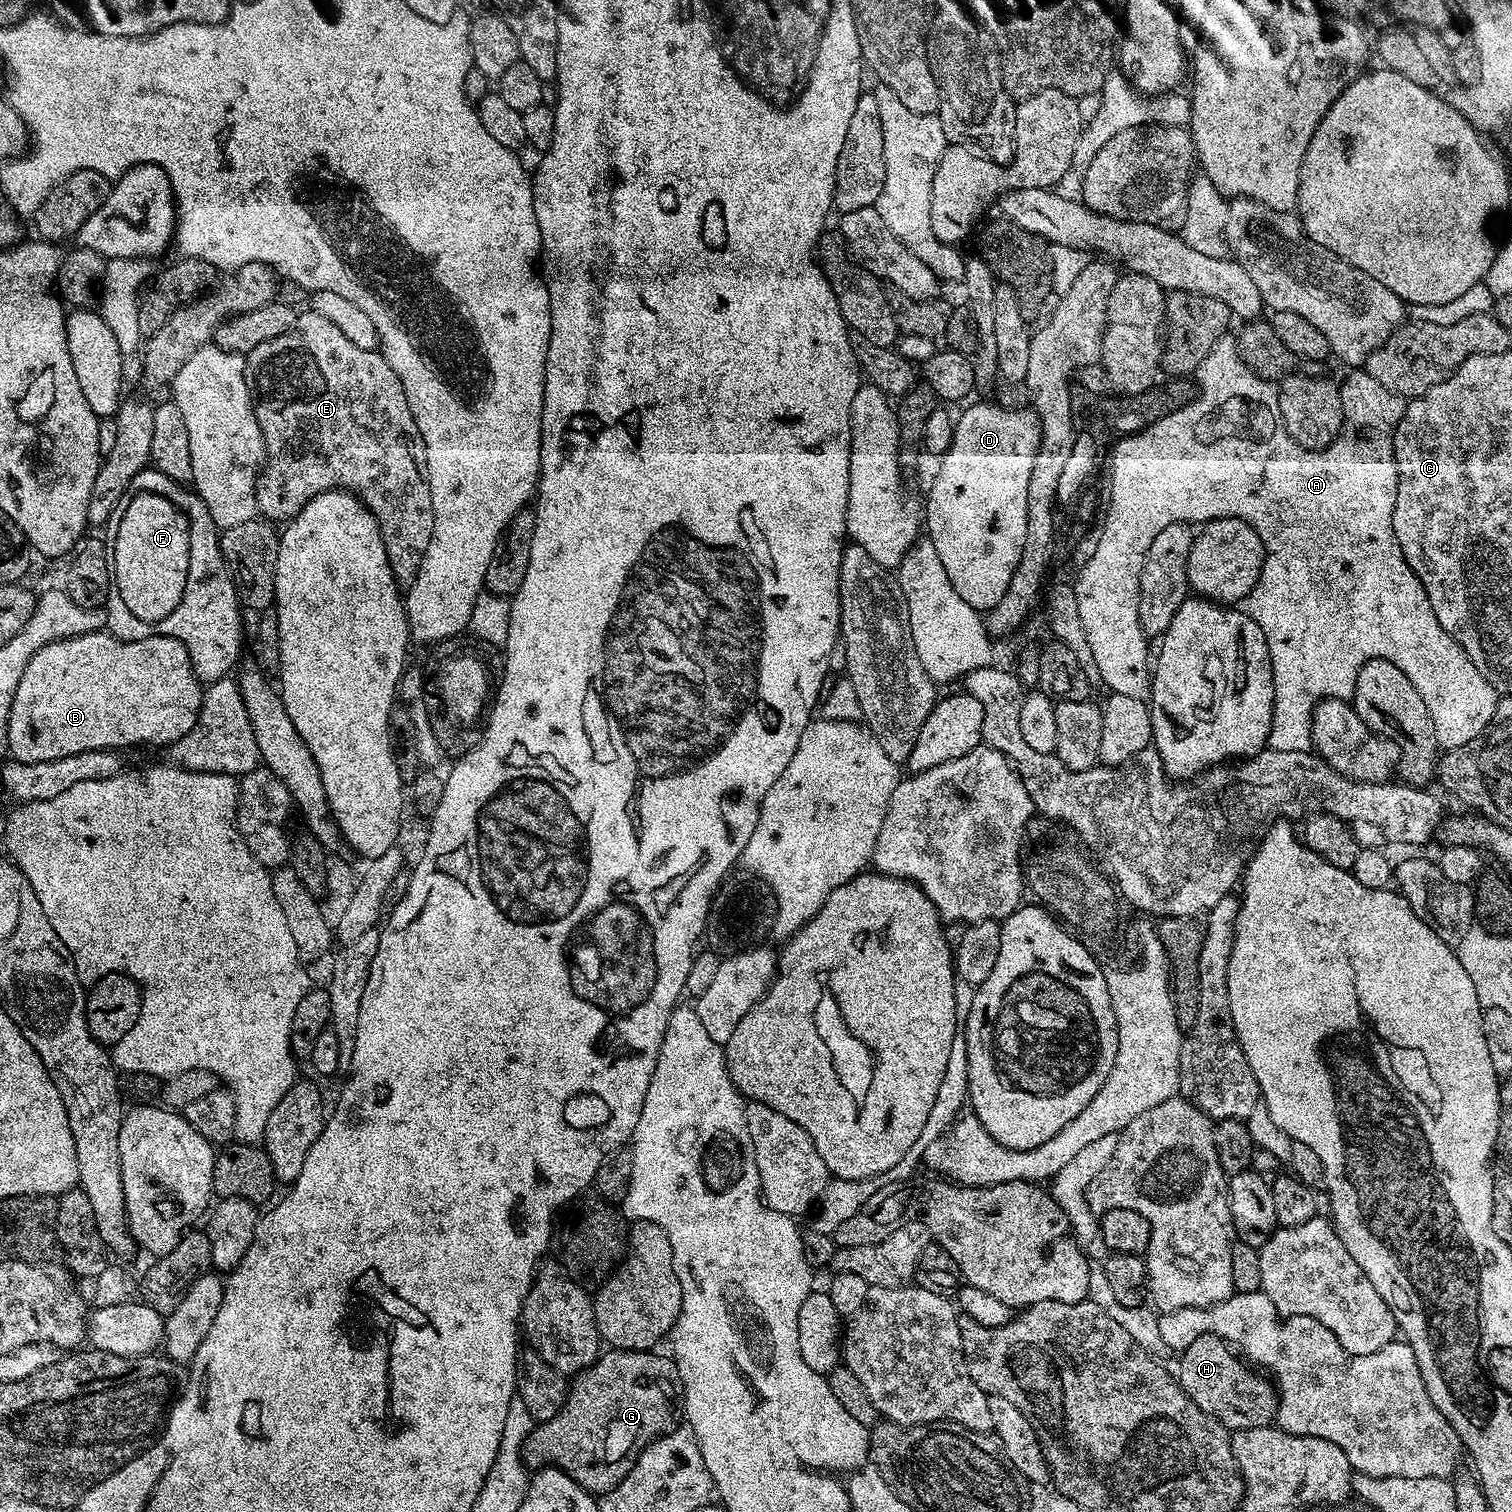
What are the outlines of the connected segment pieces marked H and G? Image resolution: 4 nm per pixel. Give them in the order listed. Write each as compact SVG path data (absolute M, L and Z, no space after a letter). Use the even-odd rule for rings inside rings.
M1202 1334L1202 1338L1194 1338L1190 1346L1182 1349L1179 1356L1178 1383L1184 1393L1192 1399L1194 1406L1198 1406L1198 1410L1206 1410L1206 1414L1210 1414L1229 1430L1266 1428L1275 1421L1278 1411L1277 1385L1267 1375L1249 1367L1233 1351L1227 1340Z
M608 1350L597 1356L596 1362L591 1364L590 1367L583 1368L581 1372L575 1373L562 1410L558 1410L558 1414L554 1414L554 1418L537 1423L535 1427L533 1427L532 1433L524 1437L522 1447L524 1447L525 1462L532 1467L532 1470L539 1470L545 1466L562 1470L570 1478L574 1478L574 1482L578 1482L580 1488L584 1488L587 1492L593 1494L603 1494L609 1492L614 1486L618 1486L622 1482L622 1478L626 1478L628 1471L636 1465L636 1459L640 1451L643 1450L650 1441L655 1440L657 1436L662 1436L666 1432L671 1432L678 1424L678 1420L676 1420L676 1412L678 1416L678 1377L676 1374L676 1366L667 1355L665 1355L666 1357L659 1356L658 1353L659 1351L656 1350L649 1350L646 1352Z

